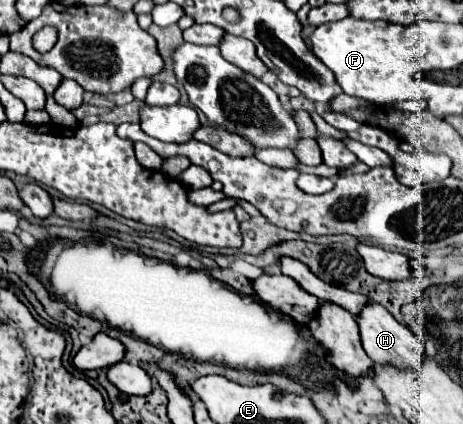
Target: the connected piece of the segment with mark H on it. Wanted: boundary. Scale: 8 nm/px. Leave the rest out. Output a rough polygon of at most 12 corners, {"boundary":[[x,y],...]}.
{"boundary":[[382,305],[356,321],[374,363],[422,367],[422,341]]}

